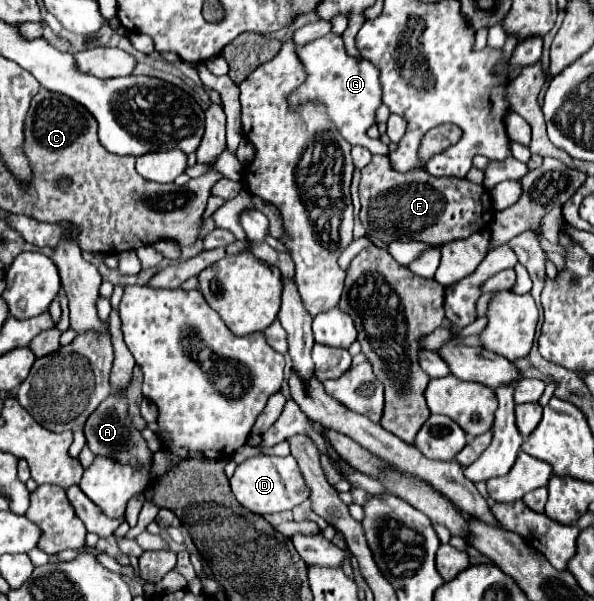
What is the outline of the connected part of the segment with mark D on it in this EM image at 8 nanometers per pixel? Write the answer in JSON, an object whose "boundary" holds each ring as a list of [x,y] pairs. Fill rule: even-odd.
{"boundary":[[[265,454],[249,458],[243,464],[239,464],[231,478],[231,488],[243,508],[261,516],[293,510],[295,506],[303,504],[311,492],[293,456],[277,458],[277,456],[265,456]]]}

